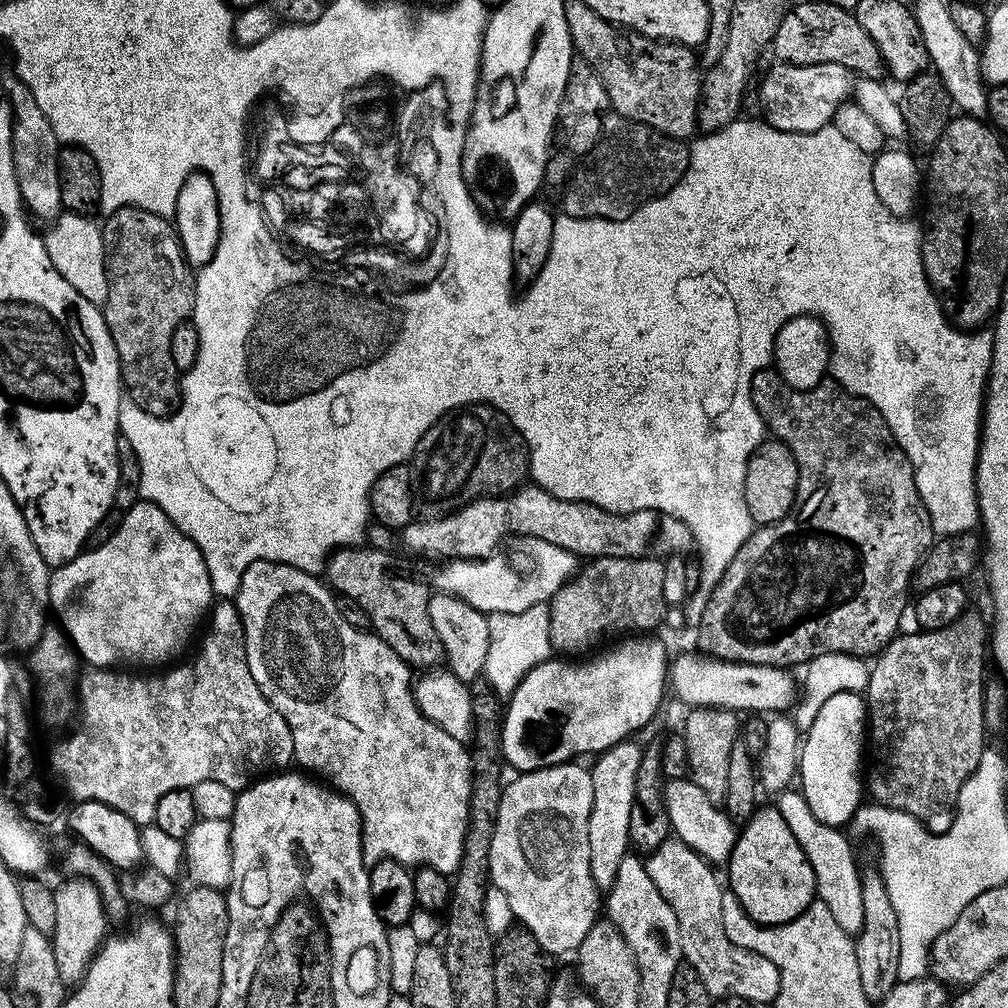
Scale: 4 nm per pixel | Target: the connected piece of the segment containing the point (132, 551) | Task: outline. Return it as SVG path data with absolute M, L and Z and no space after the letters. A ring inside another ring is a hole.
M137 502L120 517L120 525L105 544L98 545L93 552L81 551L69 564L51 573L48 582L50 608L56 611L59 627L75 655L79 659L81 656L93 669L132 666L128 664L164 666L177 659L176 651L209 615L214 603L210 574L198 546L182 534L156 504Z

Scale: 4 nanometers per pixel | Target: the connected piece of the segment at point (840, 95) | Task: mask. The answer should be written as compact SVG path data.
M783 62L773 63L773 67L769 70L765 76L762 86L760 88L760 94L762 96L762 102L766 110L766 116L764 116L765 123L771 125L772 128L782 130L784 133L812 133L814 130L827 127L837 112L839 105L843 104L849 99L853 89L853 79L848 68L842 66L840 63L814 63L814 64L786 64Z

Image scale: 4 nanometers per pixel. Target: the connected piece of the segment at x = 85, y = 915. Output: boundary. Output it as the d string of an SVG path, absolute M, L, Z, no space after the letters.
M93 885L89 886L89 888L86 888L86 886L67 888L66 886L66 890L62 890L62 894L55 894L58 898L55 906L60 906L60 909L57 910L55 915L55 927L51 938L54 946L54 959L58 962L58 974L62 974L65 985L76 986L84 979L85 974L88 973L88 968L92 965L93 960L96 959L100 945L104 943L106 933L109 931L107 928L110 927L110 921L104 910L104 899L101 898L99 890Z

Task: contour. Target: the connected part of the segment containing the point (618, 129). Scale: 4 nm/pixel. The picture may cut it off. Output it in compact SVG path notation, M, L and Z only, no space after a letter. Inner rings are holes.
M609 114L595 146L583 157L584 165L564 192L563 215L579 220L624 220L648 200L664 196L688 169L689 149L679 140L642 122Z

